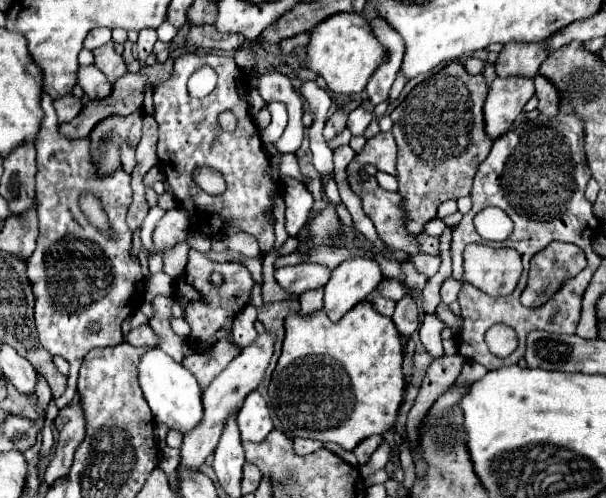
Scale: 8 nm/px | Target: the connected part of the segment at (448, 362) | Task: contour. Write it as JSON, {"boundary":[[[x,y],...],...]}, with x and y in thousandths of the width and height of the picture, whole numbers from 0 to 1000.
{"boundary":[[[756,709],[752,713],[733,713],[719,725],[713,725],[713,733],[710,733],[710,741],[706,741],[700,765],[696,765],[693,793],[686,797],[686,809],[683,809],[683,817],[673,833],[673,849],[670,849],[673,878],[680,882],[683,894],[690,886],[690,861],[693,861],[693,849],[696,849],[703,825],[713,817],[713,809],[733,785],[739,785],[749,773],[766,729],[769,729],[769,721]]]}

